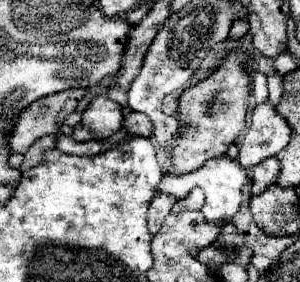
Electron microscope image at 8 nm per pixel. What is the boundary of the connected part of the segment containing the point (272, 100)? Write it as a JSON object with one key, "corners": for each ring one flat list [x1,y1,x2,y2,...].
{"corners":[[273,74,273,76,269,76,267,80,269,80,269,104,277,106,277,100,279,100,281,94,283,94,283,84,281,84,283,78,281,78,279,74]]}

